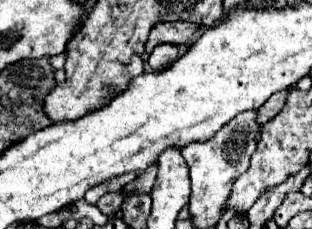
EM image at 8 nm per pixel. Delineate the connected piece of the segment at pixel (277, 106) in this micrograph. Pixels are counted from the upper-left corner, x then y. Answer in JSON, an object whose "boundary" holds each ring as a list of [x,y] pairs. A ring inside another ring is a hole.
{"boundary":[[[296,86],[286,88],[286,90],[282,90],[282,92],[276,92],[276,94],[260,108],[260,122],[262,122],[262,124],[266,124],[270,118],[274,118],[274,116],[282,110],[282,106],[284,106],[284,102],[286,102],[286,96],[288,96],[292,90],[296,90]]]}

